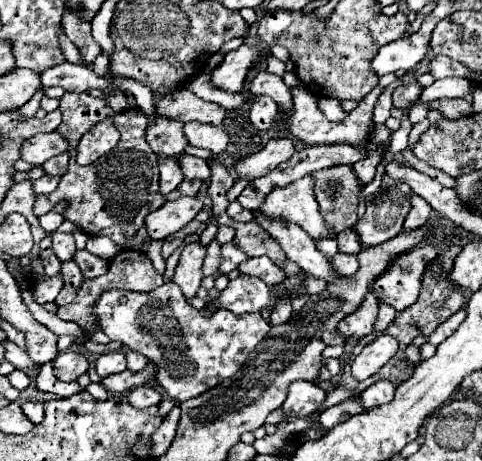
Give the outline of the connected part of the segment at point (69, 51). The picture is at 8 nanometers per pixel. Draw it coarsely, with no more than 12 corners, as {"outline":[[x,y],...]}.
{"outline":[[60,33],[60,48],[66,61],[93,70],[93,64],[82,61],[78,48],[64,33]]}

